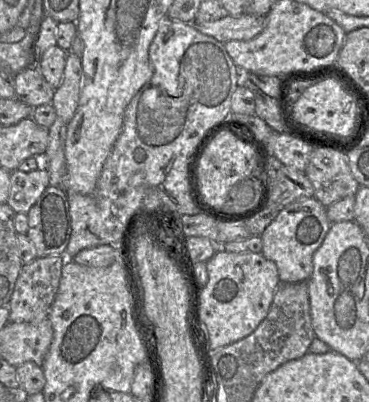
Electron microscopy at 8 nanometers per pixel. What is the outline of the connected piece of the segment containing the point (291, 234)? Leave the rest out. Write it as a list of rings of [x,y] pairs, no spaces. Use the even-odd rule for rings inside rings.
[[[314,196],[300,198],[279,212],[260,237],[261,254],[276,264],[281,282],[306,282],[311,277],[313,254],[321,246],[331,224],[327,217],[326,207]]]

